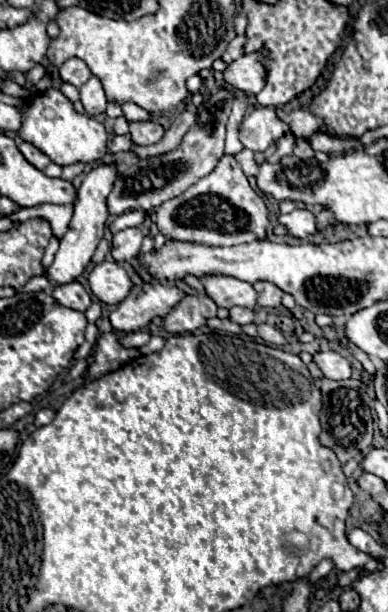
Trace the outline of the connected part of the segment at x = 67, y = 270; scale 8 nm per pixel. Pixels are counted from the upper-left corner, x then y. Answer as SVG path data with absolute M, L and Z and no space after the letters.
M100 164L86 174L86 178L78 190L78 200L74 202L74 216L72 216L70 228L68 228L66 236L60 240L60 248L56 252L52 266L46 270L46 274L52 280L52 286L76 280L86 270L86 266L90 264L90 258L92 258L98 242L104 236L104 228L106 228L106 220L108 220L106 198L112 192L116 178L118 178L116 164Z

